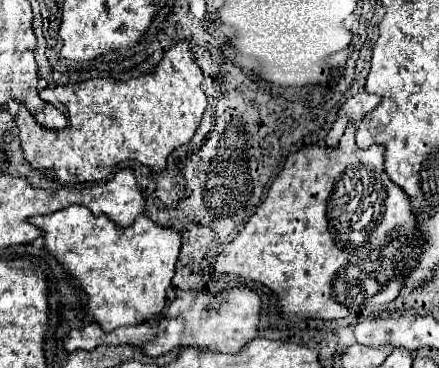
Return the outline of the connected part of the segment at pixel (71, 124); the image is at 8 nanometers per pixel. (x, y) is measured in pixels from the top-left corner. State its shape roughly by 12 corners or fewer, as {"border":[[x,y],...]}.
{"border":[[178,42],[148,76],[44,88],[68,118],[20,104],[24,160],[64,184],[124,160],[162,172],[206,108]]}

